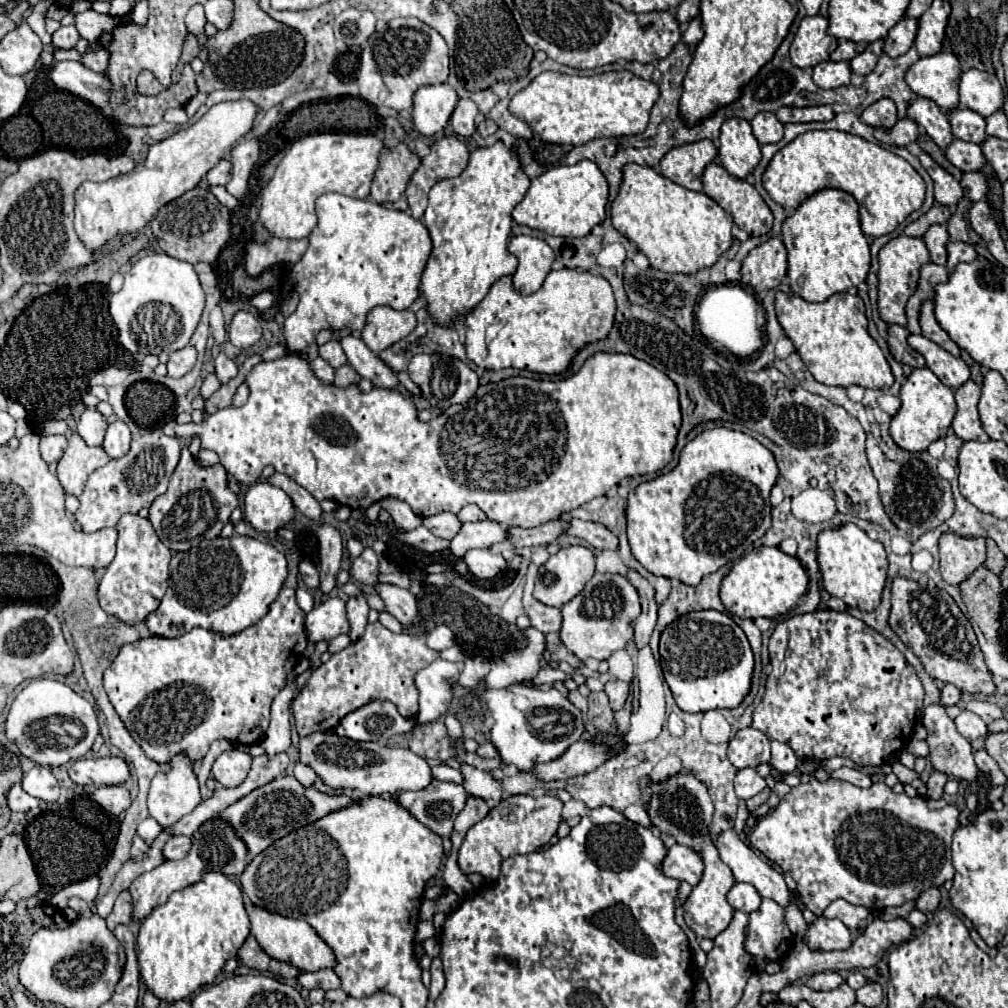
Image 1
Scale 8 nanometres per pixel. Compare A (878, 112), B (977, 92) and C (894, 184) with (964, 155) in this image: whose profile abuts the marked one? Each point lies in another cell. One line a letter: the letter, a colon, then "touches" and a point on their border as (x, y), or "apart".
A: apart
B: apart
C: apart

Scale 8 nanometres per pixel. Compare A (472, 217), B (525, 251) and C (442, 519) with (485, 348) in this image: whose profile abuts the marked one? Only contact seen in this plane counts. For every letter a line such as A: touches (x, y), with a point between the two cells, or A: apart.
A: touches (487, 292)
B: touches (533, 291)
C: apart

